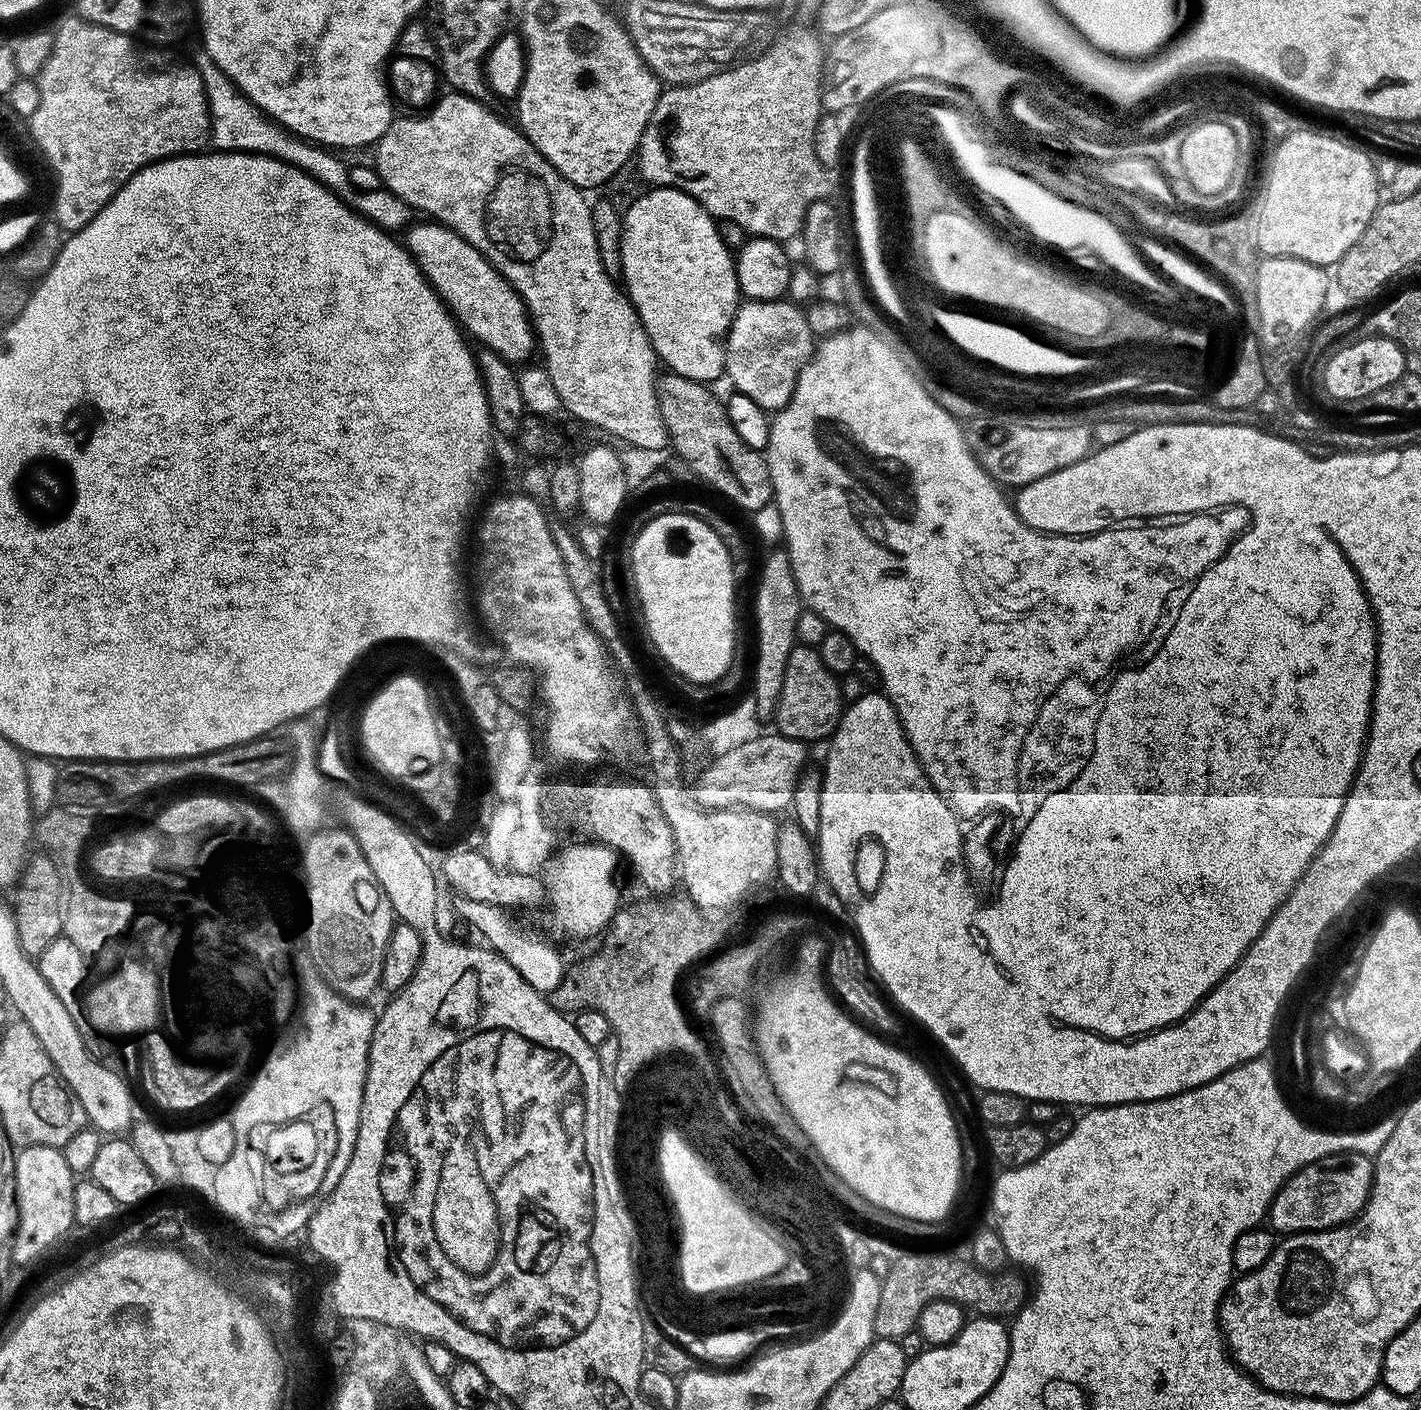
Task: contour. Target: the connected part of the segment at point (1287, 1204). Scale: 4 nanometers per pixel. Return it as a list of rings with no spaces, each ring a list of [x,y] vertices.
[[[1342,1152],[1327,1156],[1318,1162],[1308,1164],[1293,1174],[1276,1192],[1270,1209],[1270,1228],[1276,1234],[1299,1234],[1302,1232],[1324,1232],[1328,1228],[1338,1228],[1355,1220],[1368,1204],[1372,1192],[1373,1157],[1363,1156],[1361,1152]]]

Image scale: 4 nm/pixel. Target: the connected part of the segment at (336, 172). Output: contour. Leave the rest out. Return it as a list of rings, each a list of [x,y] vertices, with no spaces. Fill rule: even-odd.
[[[202,50],[197,51],[194,67],[204,80],[204,89],[208,95],[208,113],[212,116],[210,140],[219,151],[256,152],[259,156],[273,156],[276,160],[301,168],[318,183],[325,184],[345,206],[372,221],[376,227],[383,228],[385,232],[396,234],[399,233],[399,228],[404,230],[409,227],[414,212],[406,202],[402,202],[402,198],[398,198],[398,194],[383,186],[375,186],[376,188],[370,189],[369,192],[355,188],[348,177],[347,166],[336,157],[339,155],[335,151],[299,138],[287,128],[273,123],[232,85],[230,78],[226,78],[226,74],[222,74],[222,70],[218,70],[218,66]]]

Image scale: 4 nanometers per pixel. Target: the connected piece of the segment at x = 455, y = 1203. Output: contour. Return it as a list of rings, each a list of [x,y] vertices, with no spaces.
[[[454,1140],[452,1148],[446,1150],[432,1218],[440,1248],[455,1269],[468,1275],[488,1271],[500,1249],[500,1223],[493,1195],[479,1171],[478,1158],[468,1142]]]

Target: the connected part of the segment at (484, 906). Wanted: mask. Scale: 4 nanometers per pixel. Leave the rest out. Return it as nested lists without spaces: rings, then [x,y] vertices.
[[[466,898],[464,904],[453,908],[458,918],[466,920],[474,929],[484,935],[483,940],[493,951],[499,953],[504,960],[514,966],[522,978],[534,986],[539,992],[551,994],[559,985],[563,985],[566,978],[565,966],[561,956],[555,948],[544,939],[526,932],[512,917],[511,913],[502,907],[486,902],[476,902]]]

